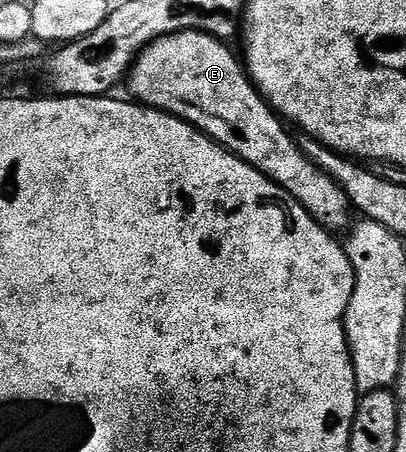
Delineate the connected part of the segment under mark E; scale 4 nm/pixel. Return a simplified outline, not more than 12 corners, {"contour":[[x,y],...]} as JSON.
{"contour":[[180,31],[129,68],[136,102],[259,169],[326,229],[341,186],[228,42]]}

